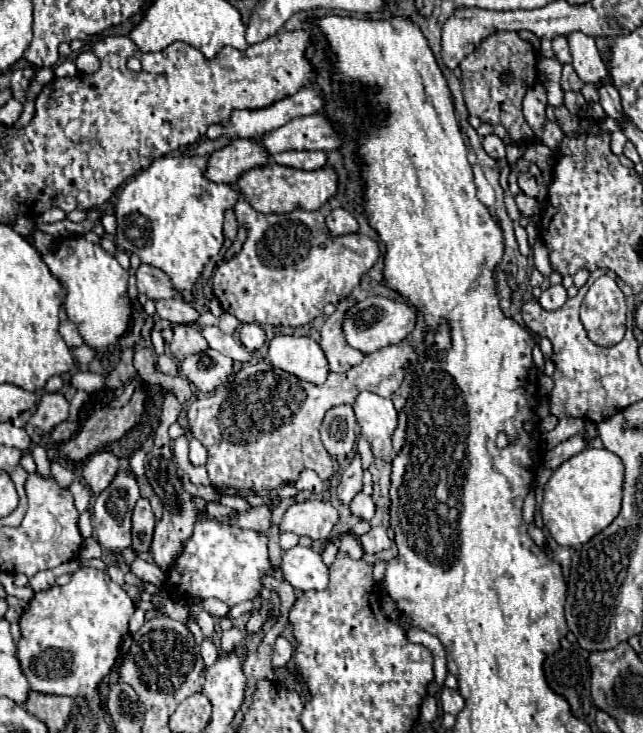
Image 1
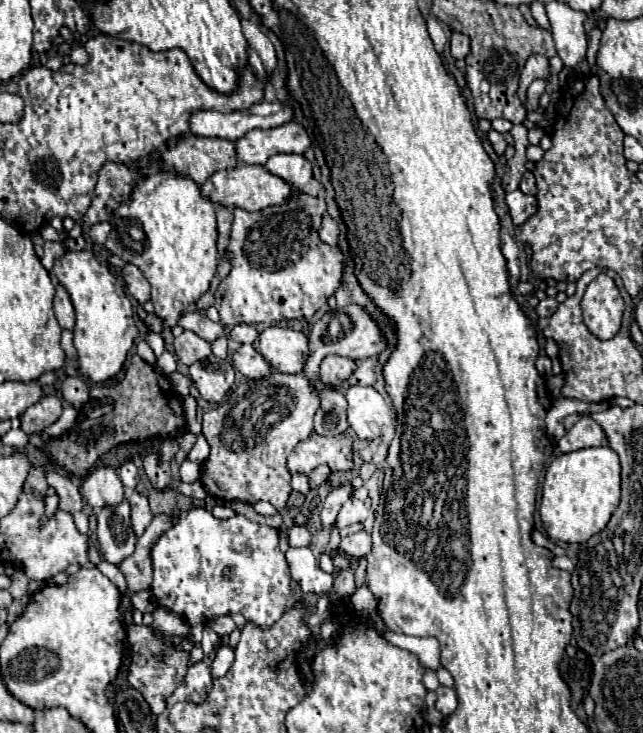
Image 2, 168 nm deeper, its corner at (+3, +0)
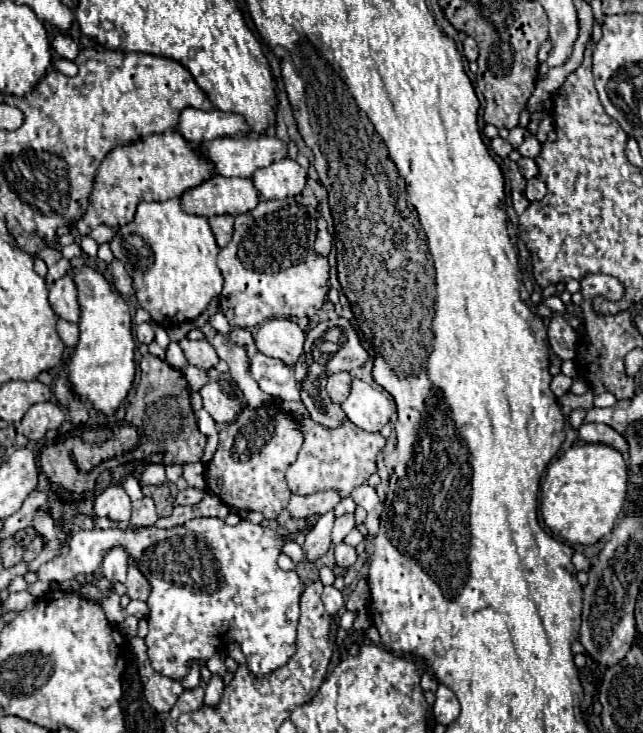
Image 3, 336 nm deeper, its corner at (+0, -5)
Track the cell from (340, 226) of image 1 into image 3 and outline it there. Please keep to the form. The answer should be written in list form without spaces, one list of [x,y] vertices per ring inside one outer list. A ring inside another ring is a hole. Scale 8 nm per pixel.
[[[319,230],[315,240],[315,252],[321,256],[327,256],[329,250],[331,250],[331,234],[327,230]]]

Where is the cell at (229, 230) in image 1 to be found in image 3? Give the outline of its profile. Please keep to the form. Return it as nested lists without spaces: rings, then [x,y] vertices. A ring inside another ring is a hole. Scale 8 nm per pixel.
[[[225,214],[225,216],[211,216],[209,218],[209,226],[215,234],[215,240],[219,244],[219,248],[223,248],[231,236],[233,236],[233,216]]]

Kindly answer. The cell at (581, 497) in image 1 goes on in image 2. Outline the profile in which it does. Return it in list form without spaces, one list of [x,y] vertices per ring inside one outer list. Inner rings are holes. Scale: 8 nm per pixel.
[[[590,447],[560,455],[546,471],[540,519],[552,541],[584,543],[606,527],[620,501],[620,461],[610,447]]]

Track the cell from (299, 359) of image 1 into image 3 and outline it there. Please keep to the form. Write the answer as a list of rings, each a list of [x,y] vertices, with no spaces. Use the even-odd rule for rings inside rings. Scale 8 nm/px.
[[[271,318],[255,334],[255,346],[261,354],[279,358],[293,366],[303,354],[305,332],[289,318]]]

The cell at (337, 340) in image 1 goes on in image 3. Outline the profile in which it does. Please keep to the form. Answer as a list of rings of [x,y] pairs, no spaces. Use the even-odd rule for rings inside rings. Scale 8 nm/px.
[[[337,372],[327,378],[327,394],[335,404],[343,404],[343,400],[347,400],[349,386],[351,386],[351,376],[347,372]]]

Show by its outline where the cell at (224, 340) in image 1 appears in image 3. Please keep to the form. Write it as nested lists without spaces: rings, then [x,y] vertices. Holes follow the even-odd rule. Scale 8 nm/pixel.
[[[257,352],[251,358],[251,376],[257,380],[259,388],[281,400],[301,400],[299,386],[293,368],[277,358],[269,358]]]

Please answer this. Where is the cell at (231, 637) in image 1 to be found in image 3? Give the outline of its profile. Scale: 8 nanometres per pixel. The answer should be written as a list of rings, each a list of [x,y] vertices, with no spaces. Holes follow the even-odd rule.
[[[211,676],[211,682],[205,688],[205,706],[215,708],[223,696],[223,678],[221,676]]]

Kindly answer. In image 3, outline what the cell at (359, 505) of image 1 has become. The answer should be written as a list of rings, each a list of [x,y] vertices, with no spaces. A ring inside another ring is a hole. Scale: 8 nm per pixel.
[[[345,514],[341,518],[335,520],[335,526],[333,526],[333,544],[339,544],[343,542],[343,538],[355,528],[355,520],[353,520],[353,514]]]

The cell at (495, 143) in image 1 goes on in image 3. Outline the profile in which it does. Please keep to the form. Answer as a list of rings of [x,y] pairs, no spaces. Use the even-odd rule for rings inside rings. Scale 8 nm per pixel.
[[[499,136],[491,140],[491,148],[493,148],[493,152],[495,152],[497,156],[501,156],[501,158],[509,156],[509,154],[511,154],[511,150],[513,150],[513,148],[511,148],[511,144],[509,144],[507,140],[499,138]]]

